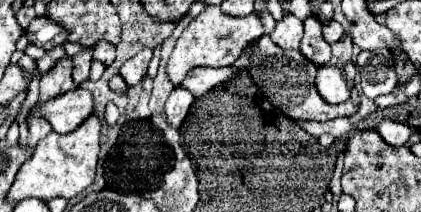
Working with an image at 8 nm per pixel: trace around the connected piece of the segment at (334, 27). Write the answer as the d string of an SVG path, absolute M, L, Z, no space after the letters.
M330 20L330 24L326 26L326 30L324 30L324 38L326 38L326 42L338 42L340 38L344 36L344 26L340 24L340 22L336 22L336 20Z

